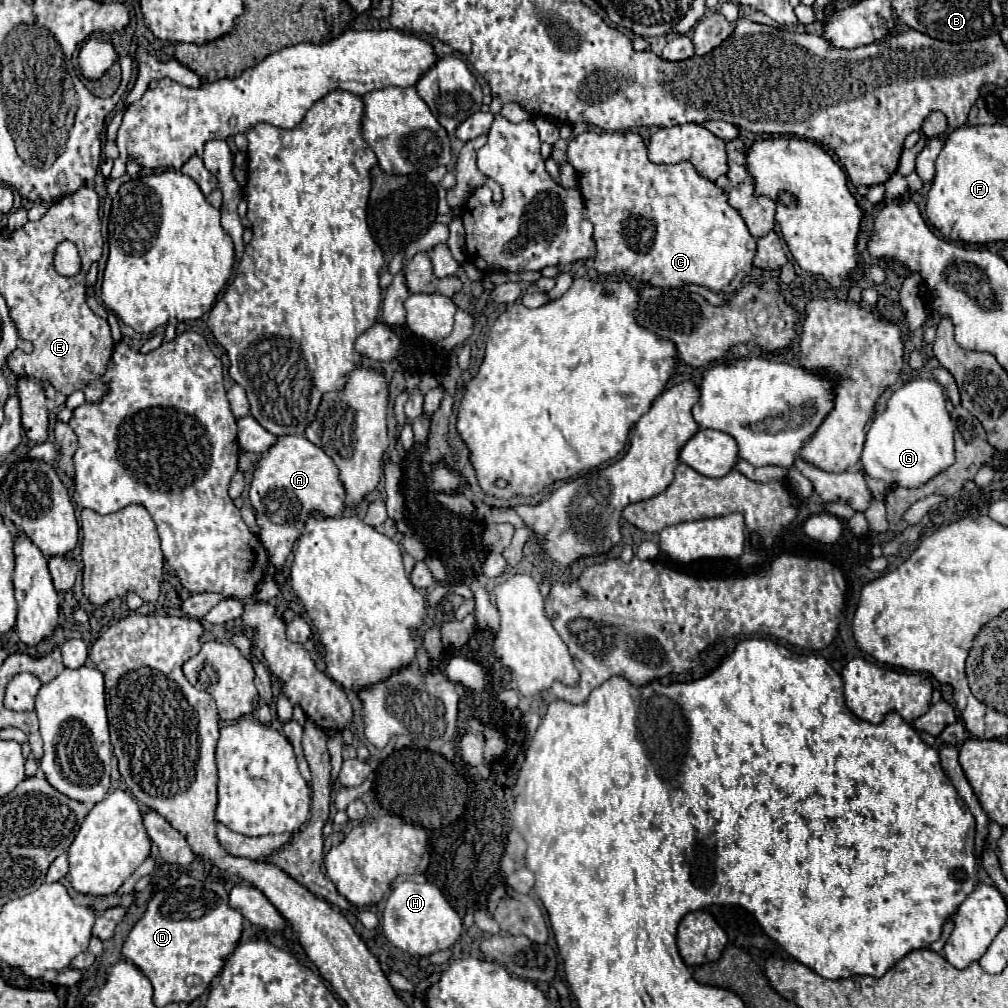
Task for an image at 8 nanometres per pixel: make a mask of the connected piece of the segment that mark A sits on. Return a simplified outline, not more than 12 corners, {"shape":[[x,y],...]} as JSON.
{"shape":[[282,436],[250,484],[260,542],[282,572],[312,512],[340,516],[332,458]]}

